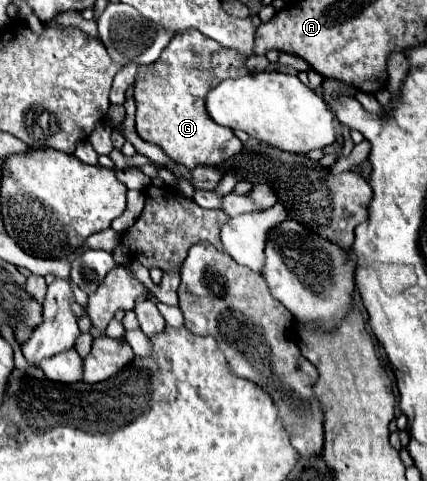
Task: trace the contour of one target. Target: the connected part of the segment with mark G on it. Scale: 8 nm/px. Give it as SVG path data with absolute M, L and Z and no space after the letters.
M180 31L172 37L156 63L138 69L138 79L134 81L138 135L158 145L174 163L186 165L188 169L198 165L220 167L226 159L242 151L242 141L232 129L214 123L206 115L206 95L218 81L246 73L244 55L218 47L218 43L200 31Z

